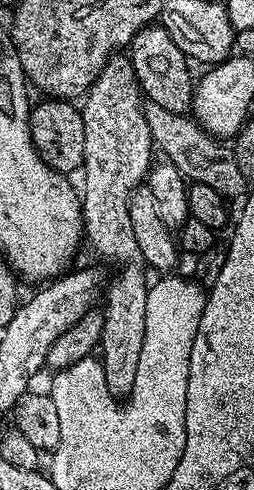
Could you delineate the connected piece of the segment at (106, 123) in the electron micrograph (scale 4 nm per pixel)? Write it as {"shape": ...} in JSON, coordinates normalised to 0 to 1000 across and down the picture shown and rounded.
{"shape":[[[445,110],[413,129],[390,157],[327,196],[323,233],[339,263],[339,312],[323,343],[331,471],[366,508],[457,543],[457,555],[429,578],[421,571],[406,596],[409,653],[386,731],[417,761],[417,786],[433,802],[500,810],[520,800],[528,767],[543,763],[559,688],[575,688],[575,606],[591,584],[591,569],[567,563],[575,539],[547,514],[539,486],[528,484],[504,406],[571,367],[606,324],[606,294],[567,237],[551,171],[535,167],[520,122],[500,110]]]}

